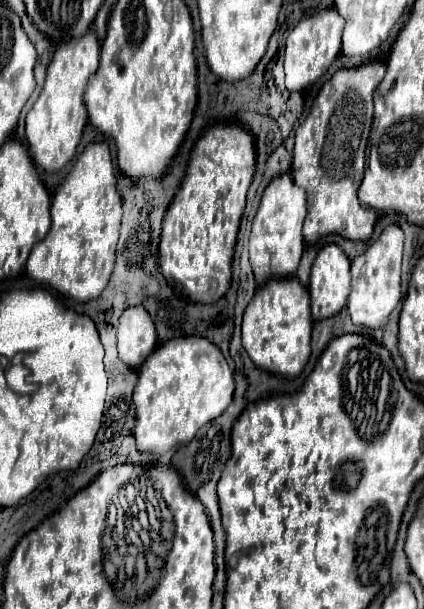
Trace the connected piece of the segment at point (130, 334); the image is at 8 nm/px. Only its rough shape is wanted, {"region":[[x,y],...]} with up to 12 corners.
{"region":[[145,307],[119,319],[119,359],[131,369],[157,347]]}

